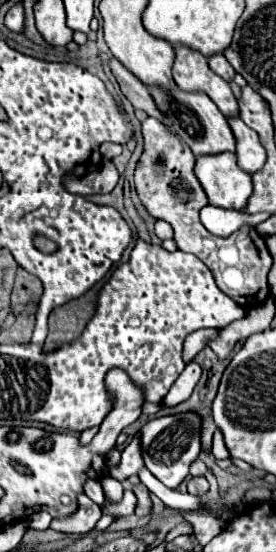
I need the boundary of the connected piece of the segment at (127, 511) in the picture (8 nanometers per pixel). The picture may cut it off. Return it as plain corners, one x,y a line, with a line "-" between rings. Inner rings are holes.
125,489
125,495
121,499
121,505
103,505
103,513
111,517
127,517
133,515
137,507
137,497
131,489

